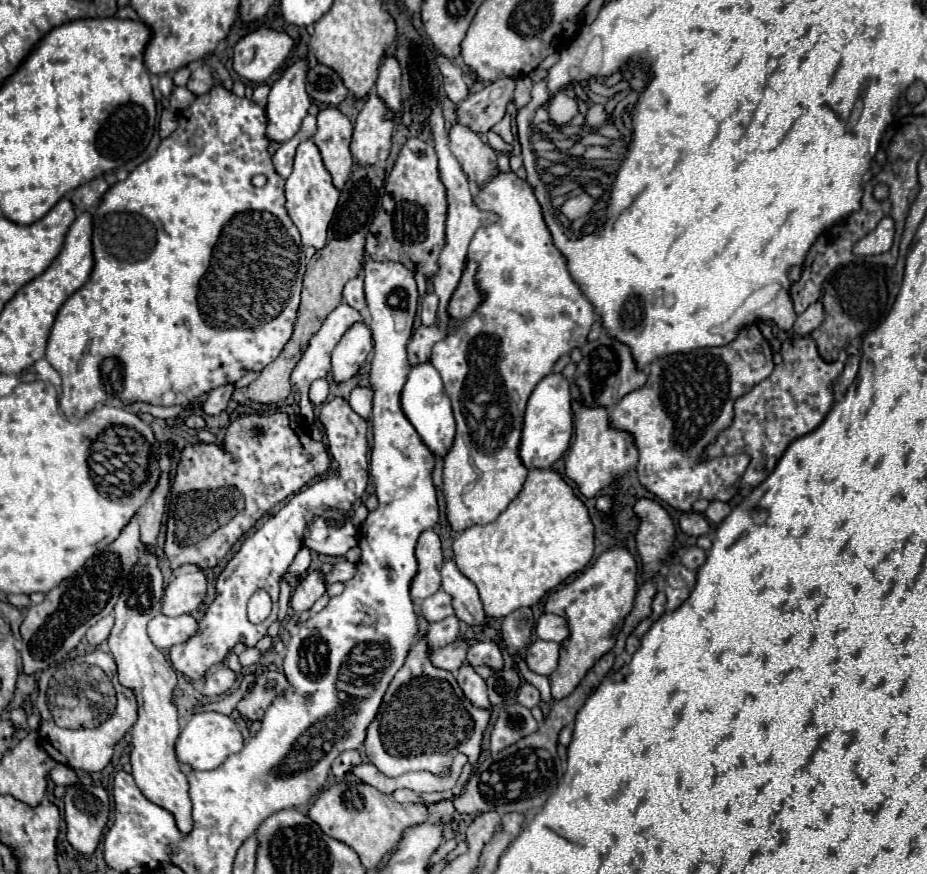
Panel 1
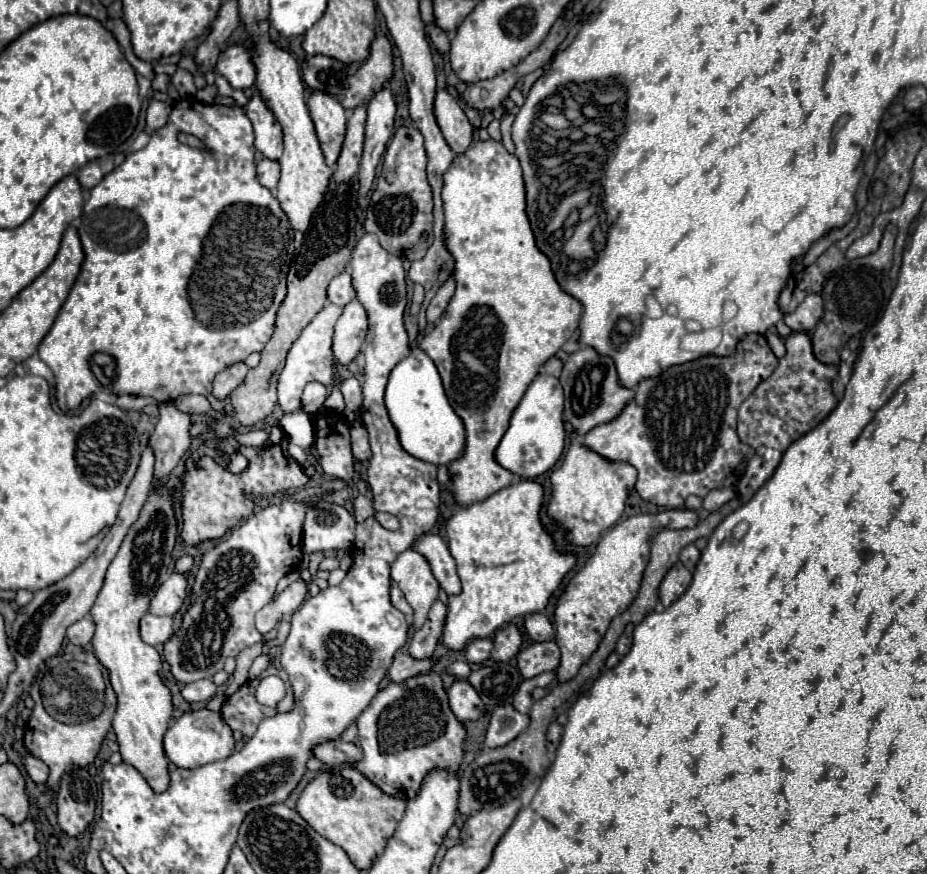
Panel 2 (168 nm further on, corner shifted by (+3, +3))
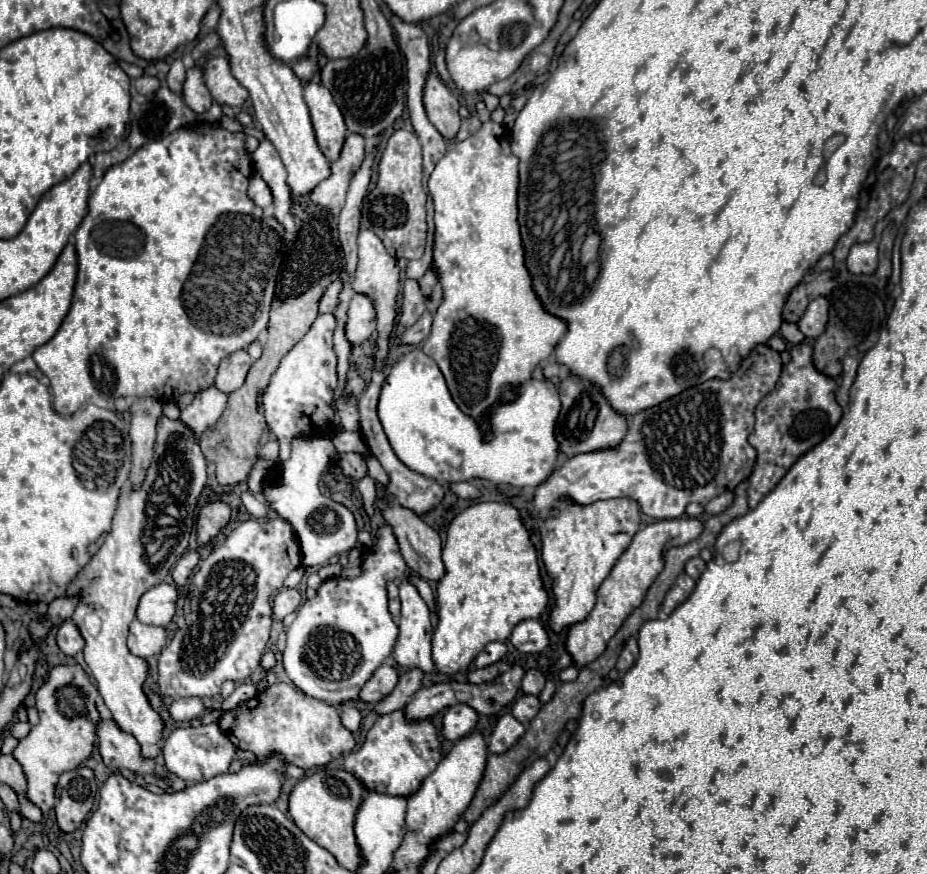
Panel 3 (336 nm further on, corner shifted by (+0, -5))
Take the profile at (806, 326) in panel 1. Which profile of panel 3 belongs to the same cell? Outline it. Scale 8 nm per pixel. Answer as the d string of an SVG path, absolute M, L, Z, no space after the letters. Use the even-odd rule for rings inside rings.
M816 298L808 304L804 316L798 322L798 328L806 338L812 340L824 332L826 322L828 322L828 302L826 298Z

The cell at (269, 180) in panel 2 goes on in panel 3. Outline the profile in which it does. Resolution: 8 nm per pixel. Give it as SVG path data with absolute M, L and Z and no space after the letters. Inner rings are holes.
M254 176L252 180L250 180L250 188L248 188L248 194L250 194L250 198L258 204L258 206L262 206L262 208L268 208L270 204L272 204L272 192L270 192L270 188L268 188L268 184L264 182L264 178L262 176Z

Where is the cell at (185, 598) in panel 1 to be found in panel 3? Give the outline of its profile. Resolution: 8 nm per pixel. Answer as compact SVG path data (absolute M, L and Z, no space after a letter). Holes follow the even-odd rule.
M158 584L150 588L138 604L138 614L136 618L142 620L144 624L152 626L168 626L176 612L176 602L178 602L178 592L176 586L172 584Z

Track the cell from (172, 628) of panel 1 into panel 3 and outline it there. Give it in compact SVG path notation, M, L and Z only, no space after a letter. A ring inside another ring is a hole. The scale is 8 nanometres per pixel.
M134 620L130 624L128 646L130 646L130 652L132 654L142 656L142 658L156 656L166 646L166 642L168 642L166 628L148 626L148 624L142 624L140 620Z

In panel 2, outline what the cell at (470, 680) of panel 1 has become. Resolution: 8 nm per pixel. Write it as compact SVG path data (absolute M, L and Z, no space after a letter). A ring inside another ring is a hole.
M455 680L447 696L449 696L451 712L455 714L455 718L459 718L459 722L477 720L485 712L485 706L477 696L477 692L463 680Z

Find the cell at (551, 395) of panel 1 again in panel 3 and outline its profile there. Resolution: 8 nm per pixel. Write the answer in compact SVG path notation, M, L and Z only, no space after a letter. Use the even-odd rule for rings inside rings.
M420 348L398 360L382 386L378 416L394 454L414 472L436 482L486 480L516 488L536 488L550 478L558 460L554 426L560 414L558 390L550 380L528 380L520 386L518 398L490 410L494 440L484 442L482 426L462 414L454 404L444 376L436 362Z

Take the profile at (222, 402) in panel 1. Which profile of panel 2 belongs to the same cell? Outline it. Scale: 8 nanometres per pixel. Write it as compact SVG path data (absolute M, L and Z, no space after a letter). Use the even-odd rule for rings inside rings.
M237 362L235 366L229 366L227 370L219 372L215 376L215 380L213 380L213 394L215 394L215 398L219 398L219 400L227 398L231 394L231 390L235 390L243 382L247 370L249 370L249 366L245 362Z

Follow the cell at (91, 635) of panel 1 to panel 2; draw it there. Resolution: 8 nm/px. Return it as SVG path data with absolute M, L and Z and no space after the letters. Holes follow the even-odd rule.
M85 616L85 618L81 618L79 622L73 622L67 628L67 638L75 646L87 646L93 638L93 632L95 632L95 624L89 616Z

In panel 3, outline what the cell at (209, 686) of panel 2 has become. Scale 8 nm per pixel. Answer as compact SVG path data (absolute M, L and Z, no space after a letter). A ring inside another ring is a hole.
M178 698L170 704L170 714L174 720L186 722L186 720L194 720L198 716L202 716L206 712L206 706L202 702L202 698Z

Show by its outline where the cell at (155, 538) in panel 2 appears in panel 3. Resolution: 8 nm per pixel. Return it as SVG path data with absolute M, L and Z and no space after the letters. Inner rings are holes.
M160 416L154 462L142 490L124 490L120 494L110 534L90 566L86 566L66 590L68 596L80 594L80 604L72 620L86 640L84 660L98 682L100 696L108 706L112 720L120 730L132 734L142 748L142 756L152 760L160 756L164 722L144 694L148 662L128 650L126 638L142 594L156 584L162 584L170 568L174 568L188 548L192 518L204 484L206 458L194 442L194 436L180 420Z

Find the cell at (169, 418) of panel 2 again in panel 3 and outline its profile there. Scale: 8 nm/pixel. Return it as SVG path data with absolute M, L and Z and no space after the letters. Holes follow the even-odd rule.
M212 386L210 390L204 390L202 394L198 394L194 402L180 412L180 422L192 430L196 442L200 440L204 430L208 430L218 422L218 418L222 416L222 410L226 408L226 400L228 396Z

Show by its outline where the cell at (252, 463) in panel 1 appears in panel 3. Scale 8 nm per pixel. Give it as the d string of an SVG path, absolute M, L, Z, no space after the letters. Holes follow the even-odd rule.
M222 500L206 502L198 512L198 542L208 544L230 524L230 506Z

